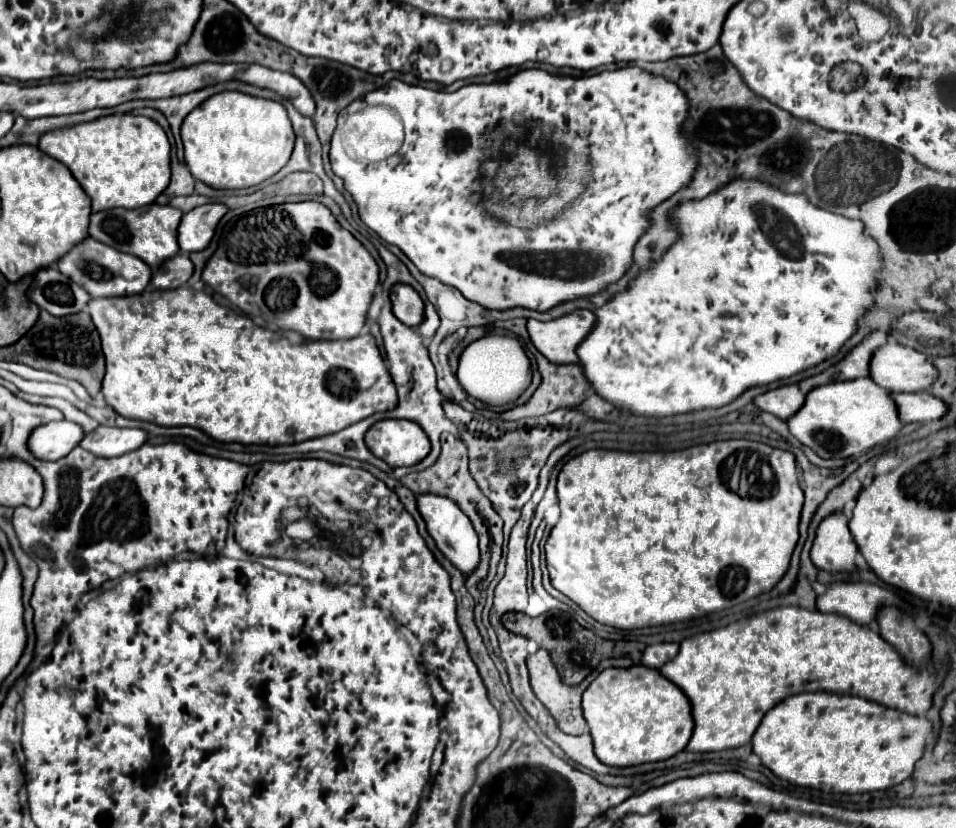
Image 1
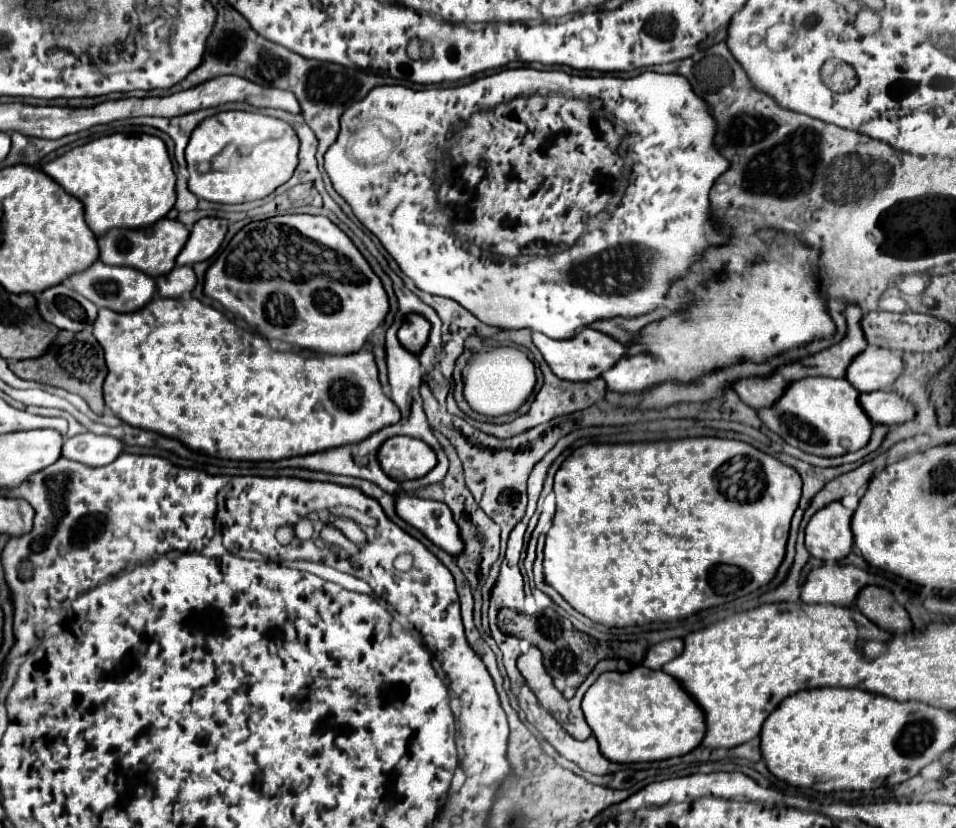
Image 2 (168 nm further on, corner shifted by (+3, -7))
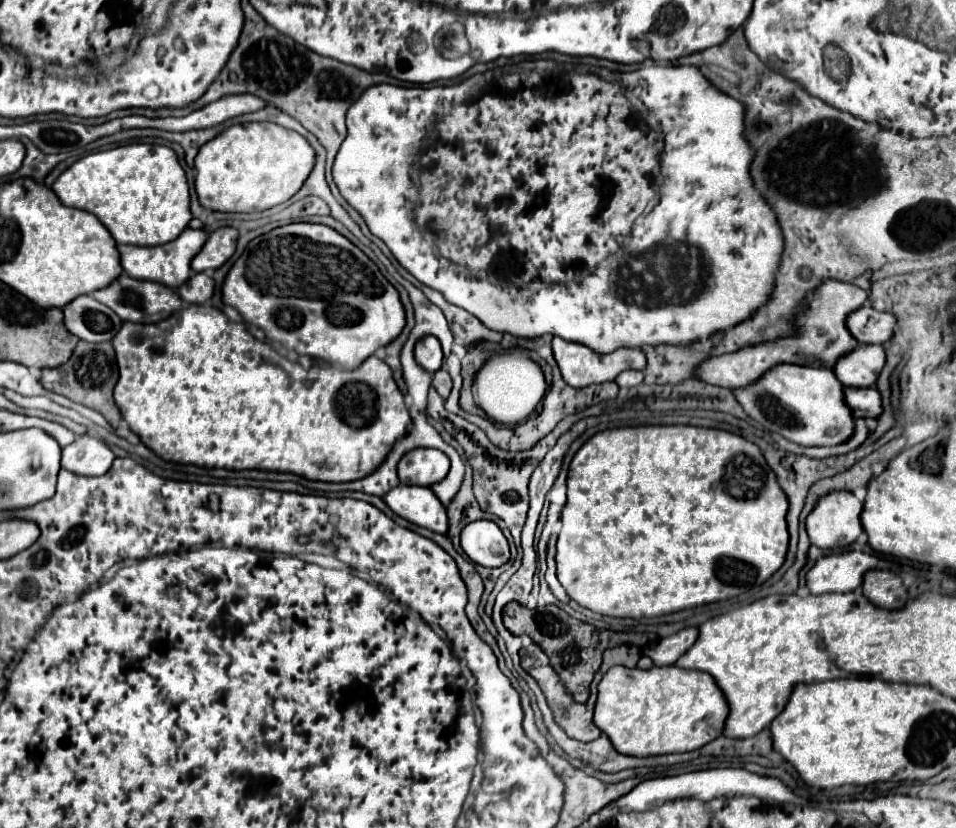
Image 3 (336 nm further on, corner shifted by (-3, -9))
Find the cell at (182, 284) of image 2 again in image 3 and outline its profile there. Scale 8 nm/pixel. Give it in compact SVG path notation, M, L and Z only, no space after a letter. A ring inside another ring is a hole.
M193 273L177 293L185 303L205 303L213 295L213 279L207 273Z

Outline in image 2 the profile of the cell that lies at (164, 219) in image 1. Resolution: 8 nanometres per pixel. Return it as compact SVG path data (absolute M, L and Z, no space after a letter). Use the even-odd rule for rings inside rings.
M161 219L159 223L145 227L145 229L111 229L107 235L99 237L99 251L101 261L109 265L133 267L137 271L145 271L145 275L161 277L167 275L175 267L175 259L181 253L183 245L189 239L189 229L173 219Z

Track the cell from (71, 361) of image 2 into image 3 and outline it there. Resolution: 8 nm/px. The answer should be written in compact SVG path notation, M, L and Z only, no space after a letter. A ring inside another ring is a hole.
M79 341L71 359L55 369L43 369L41 371L41 385L53 393L65 395L67 399L81 403L85 407L91 407L99 411L113 427L121 421L121 413L113 401L113 387L117 383L117 361L115 361L115 351L109 343L87 343Z

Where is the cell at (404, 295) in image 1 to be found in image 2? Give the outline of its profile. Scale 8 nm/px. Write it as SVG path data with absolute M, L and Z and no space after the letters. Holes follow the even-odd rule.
M409 315L403 323L403 327L399 329L399 341L401 341L401 345L405 345L405 349L419 355L429 339L429 329L431 329L431 325L425 317Z

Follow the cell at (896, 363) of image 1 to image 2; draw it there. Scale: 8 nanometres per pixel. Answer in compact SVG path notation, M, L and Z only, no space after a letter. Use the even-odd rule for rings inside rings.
M867 347L861 351L845 371L845 379L861 393L891 389L893 379L899 377L903 361L897 353L881 347Z

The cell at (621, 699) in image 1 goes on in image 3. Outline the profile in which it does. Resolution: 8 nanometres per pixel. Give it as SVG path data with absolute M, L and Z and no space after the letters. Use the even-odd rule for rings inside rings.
M617 665L617 667L611 667L611 669L603 675L603 679L601 679L601 683L599 683L597 689L599 689L599 695L597 695L597 703L595 703L595 719L593 719L593 721L595 721L595 725L601 729L601 733L605 733L605 735L609 737L611 745L613 745L619 753L623 753L623 755L651 757L651 755L669 755L669 753L695 751L695 749L703 747L705 743L709 743L709 741L713 741L713 739L717 739L717 737L721 735L723 723L725 723L727 713L729 713L727 701L725 701L721 689L717 687L717 683L715 683L715 679L713 679L711 675L707 675L707 673L703 673L703 671L685 671L685 669L677 667L677 665L673 665L673 667L651 667L651 669L647 669L647 671L637 669L637 667L635 667L635 669L627 669L627 667Z

